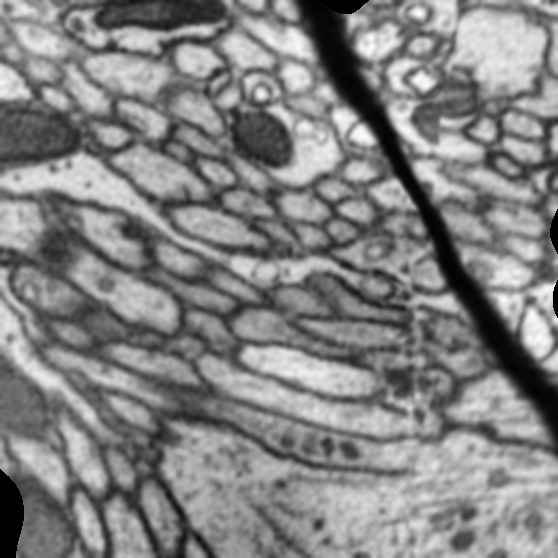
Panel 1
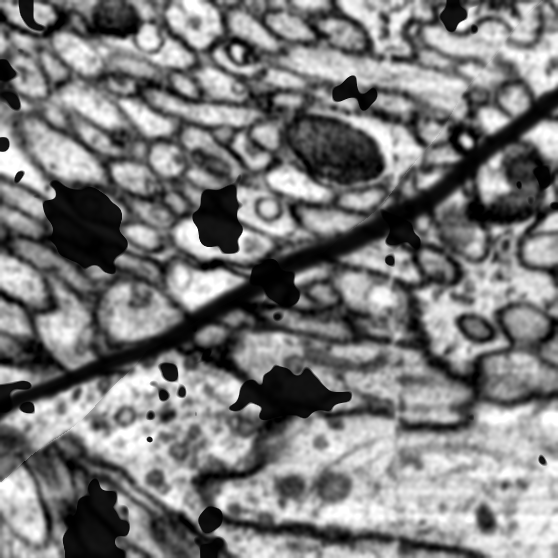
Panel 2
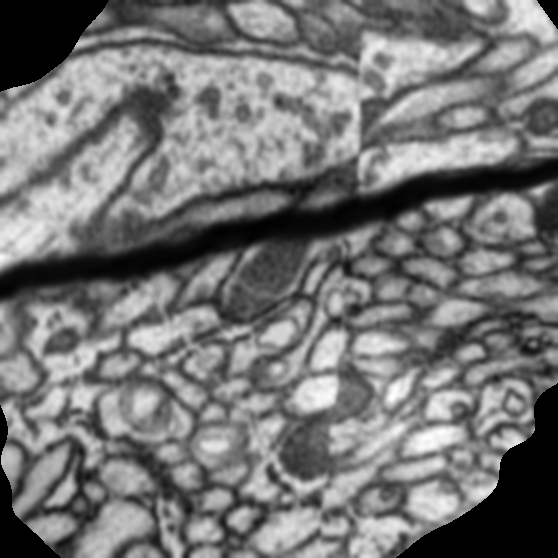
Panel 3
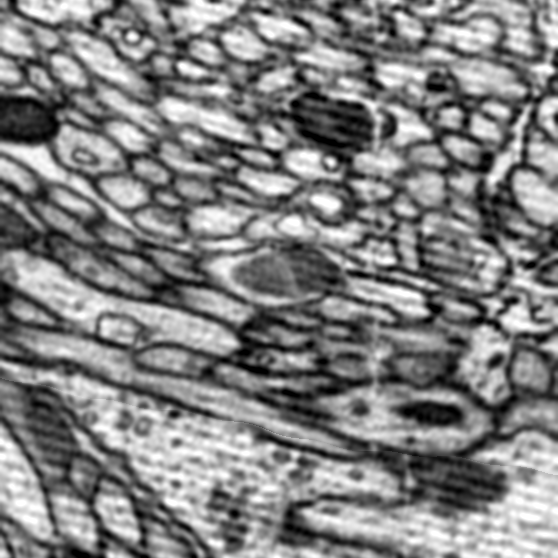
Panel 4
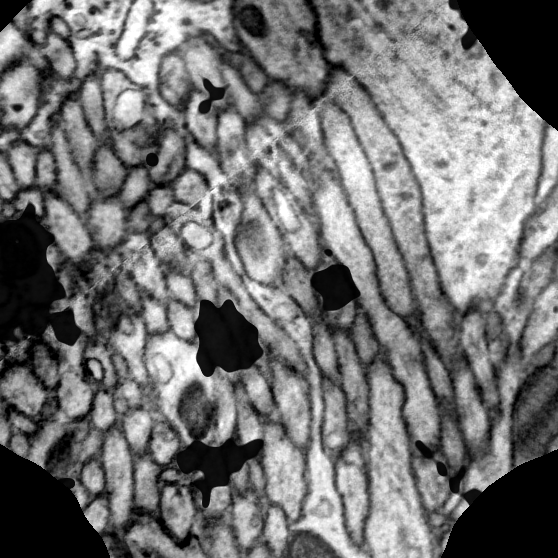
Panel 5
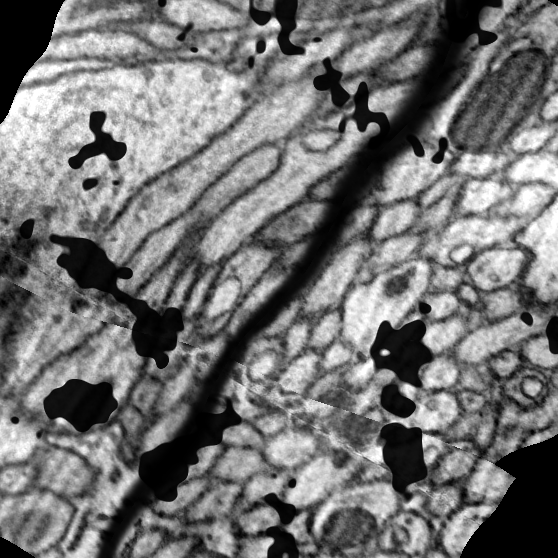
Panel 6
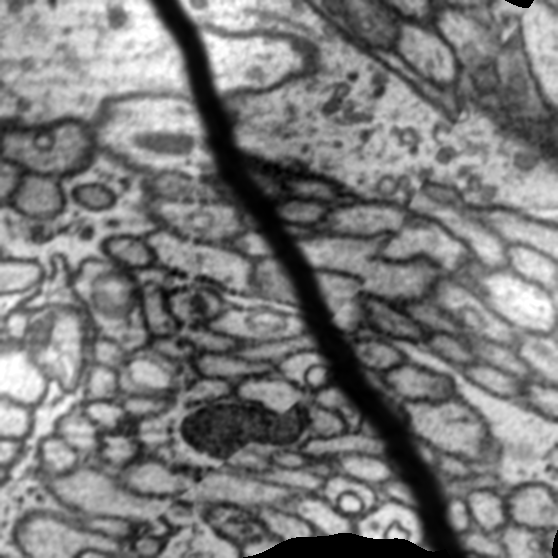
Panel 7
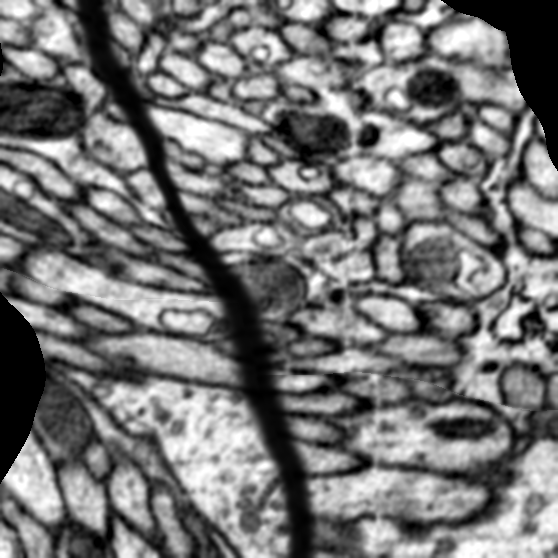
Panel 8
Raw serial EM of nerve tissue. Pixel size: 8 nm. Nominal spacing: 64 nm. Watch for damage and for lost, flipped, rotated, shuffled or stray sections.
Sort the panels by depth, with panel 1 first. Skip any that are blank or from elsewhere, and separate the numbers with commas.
1, 5, 6, 8, 4, 3, 7, 2

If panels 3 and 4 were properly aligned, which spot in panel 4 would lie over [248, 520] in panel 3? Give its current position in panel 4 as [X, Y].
[434, 106]

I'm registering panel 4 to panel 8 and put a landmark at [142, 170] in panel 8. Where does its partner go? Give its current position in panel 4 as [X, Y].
[118, 179]

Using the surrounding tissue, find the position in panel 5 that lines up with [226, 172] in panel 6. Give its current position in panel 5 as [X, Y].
[401, 267]

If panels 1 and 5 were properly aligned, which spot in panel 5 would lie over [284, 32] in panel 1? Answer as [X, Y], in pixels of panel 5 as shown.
[114, 458]

